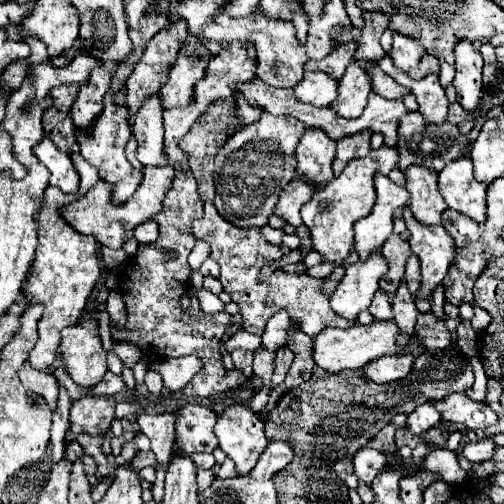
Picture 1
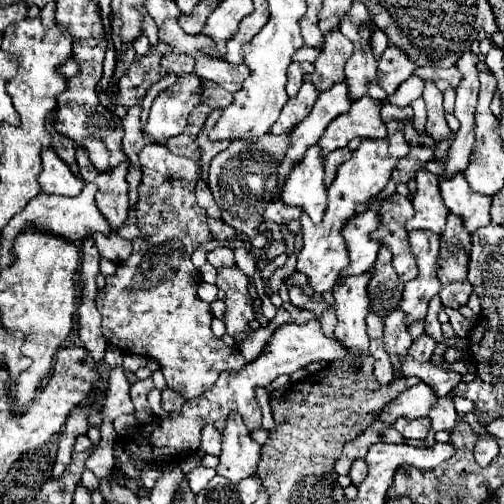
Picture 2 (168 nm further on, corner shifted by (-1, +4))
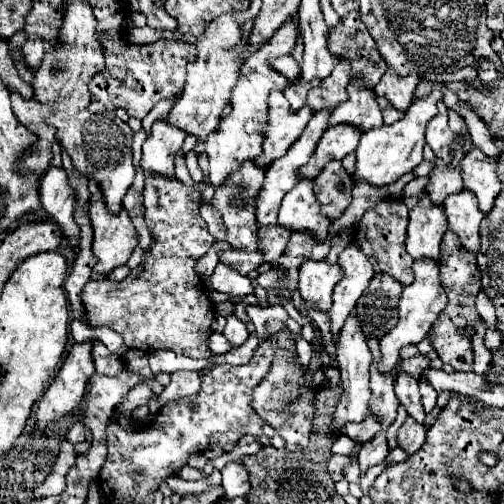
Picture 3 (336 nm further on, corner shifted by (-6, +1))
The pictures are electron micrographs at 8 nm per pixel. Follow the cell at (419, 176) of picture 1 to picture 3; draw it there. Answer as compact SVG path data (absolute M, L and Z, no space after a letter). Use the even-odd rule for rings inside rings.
M424 193L416 203L416 207L410 211L408 239L406 239L408 253L414 259L418 257L438 259L440 241L446 229L448 229L448 221L446 221L444 205L430 201L428 193Z

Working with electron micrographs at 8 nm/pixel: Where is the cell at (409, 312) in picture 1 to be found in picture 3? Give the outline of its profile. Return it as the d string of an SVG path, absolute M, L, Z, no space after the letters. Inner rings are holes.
M398 373L396 375L396 385L394 385L394 391L396 391L396 397L398 401L406 407L408 415L414 417L418 423L424 423L424 409L422 409L422 403L420 403L420 391L418 391L418 381L408 375L408 373Z

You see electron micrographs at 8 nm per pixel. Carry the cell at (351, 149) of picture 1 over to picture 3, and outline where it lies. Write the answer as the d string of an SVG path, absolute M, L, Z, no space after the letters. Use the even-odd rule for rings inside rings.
M330 161L322 173L314 179L314 191L318 191L318 201L322 201L322 211L326 217L336 219L352 201L352 181L344 171L342 161Z

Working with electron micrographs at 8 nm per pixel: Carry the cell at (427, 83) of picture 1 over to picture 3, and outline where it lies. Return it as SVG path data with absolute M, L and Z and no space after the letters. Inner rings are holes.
M438 101L438 115L430 119L426 127L426 143L432 147L436 157L440 157L444 163L450 163L450 147L456 141L456 133L448 127L448 107Z

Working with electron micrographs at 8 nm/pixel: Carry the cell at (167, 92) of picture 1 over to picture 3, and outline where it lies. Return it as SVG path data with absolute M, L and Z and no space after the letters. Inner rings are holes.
M166 119L156 121L142 147L142 169L148 173L174 175L174 153L178 153L184 139L186 133L182 129L170 125Z

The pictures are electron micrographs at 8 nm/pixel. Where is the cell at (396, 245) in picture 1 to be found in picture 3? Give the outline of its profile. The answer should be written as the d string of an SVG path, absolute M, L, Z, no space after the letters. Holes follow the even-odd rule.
M376 273L356 305L366 337L384 337L398 323L398 301L402 283L386 273Z

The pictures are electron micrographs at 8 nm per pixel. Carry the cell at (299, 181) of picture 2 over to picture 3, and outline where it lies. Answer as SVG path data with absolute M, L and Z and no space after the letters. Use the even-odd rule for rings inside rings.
M302 179L290 193L286 193L280 205L278 223L292 231L310 229L320 241L326 237L330 219L320 211L320 201L314 193L314 179Z

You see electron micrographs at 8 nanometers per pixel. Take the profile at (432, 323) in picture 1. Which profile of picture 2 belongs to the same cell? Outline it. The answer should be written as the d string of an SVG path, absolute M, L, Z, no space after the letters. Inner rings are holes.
M423 334L423 336L419 336L419 340L415 340L415 342L411 344L409 354L411 354L417 362L429 362L431 356L433 356L433 352L435 352L435 346L437 346L437 344L433 342L433 338L427 336L427 334Z

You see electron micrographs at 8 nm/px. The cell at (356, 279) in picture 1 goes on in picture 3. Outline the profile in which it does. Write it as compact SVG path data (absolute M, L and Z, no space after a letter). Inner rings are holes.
M352 313L352 315L346 319L344 327L340 329L336 347L338 347L336 361L338 361L338 369L340 369L340 375L342 375L344 393L342 393L342 399L340 399L338 407L336 407L334 421L332 421L332 429L334 429L336 433L340 433L346 423L350 423L350 421L362 421L362 417L366 417L368 401L370 401L368 367L370 367L370 363L372 363L372 355L370 355L370 349L368 349L368 345L366 345L366 335L362 333L360 319L356 317L356 313Z

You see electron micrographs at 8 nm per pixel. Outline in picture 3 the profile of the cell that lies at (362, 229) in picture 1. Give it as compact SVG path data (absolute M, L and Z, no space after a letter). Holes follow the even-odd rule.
M356 239L348 243L348 247L340 253L338 263L344 269L344 279L334 287L334 303L330 309L334 339L338 337L340 327L344 325L346 317L354 311L356 301L360 299L370 279L374 277L374 269L366 259L366 255L362 253L362 249L358 247Z

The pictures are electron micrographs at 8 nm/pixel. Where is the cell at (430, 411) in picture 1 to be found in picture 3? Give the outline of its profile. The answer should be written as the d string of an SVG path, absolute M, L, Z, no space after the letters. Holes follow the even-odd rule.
M408 417L404 425L398 429L398 445L408 453L414 453L424 445L424 441L426 441L426 427Z

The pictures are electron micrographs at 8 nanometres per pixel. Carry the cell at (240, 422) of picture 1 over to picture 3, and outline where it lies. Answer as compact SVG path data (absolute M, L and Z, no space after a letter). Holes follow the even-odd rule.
M242 459L230 461L222 469L222 487L226 491L226 497L240 497L250 491L250 479L248 479L248 467Z

